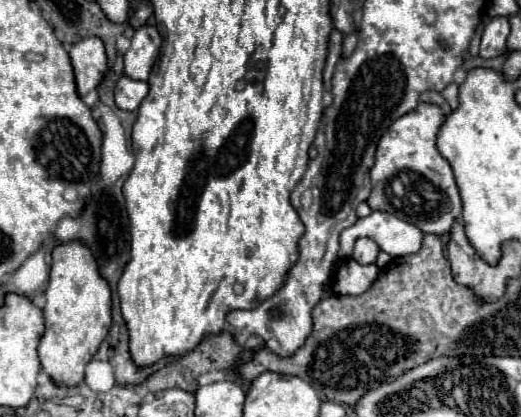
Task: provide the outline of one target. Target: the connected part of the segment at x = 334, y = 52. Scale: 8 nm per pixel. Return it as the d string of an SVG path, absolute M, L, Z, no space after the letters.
M335 29L329 37L327 63L325 63L325 71L323 71L323 83L325 83L327 91L331 91L331 75L333 75L337 59L341 57L341 47L343 47L343 35Z

